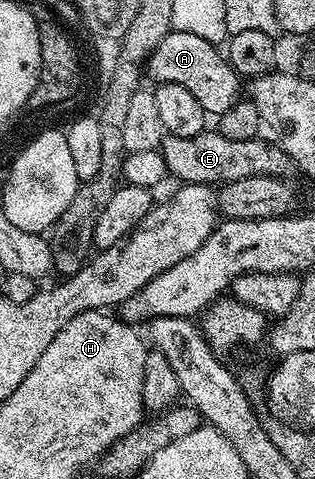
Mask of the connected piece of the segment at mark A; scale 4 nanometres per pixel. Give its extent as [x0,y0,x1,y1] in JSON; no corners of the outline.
[146,30,241,118]

